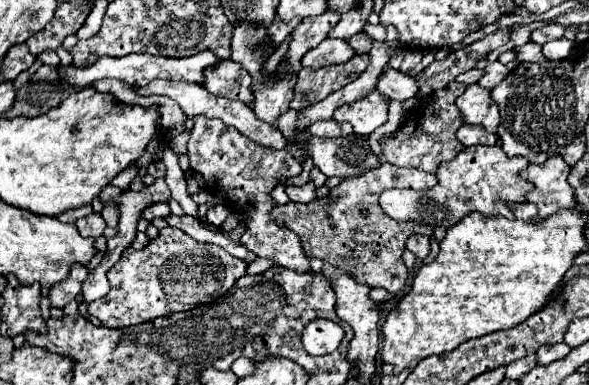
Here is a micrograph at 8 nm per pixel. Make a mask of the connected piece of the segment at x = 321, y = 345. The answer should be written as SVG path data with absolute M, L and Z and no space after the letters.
M316 319L309 322L302 332L302 342L308 354L324 356L334 352L344 338L340 326L330 320Z

